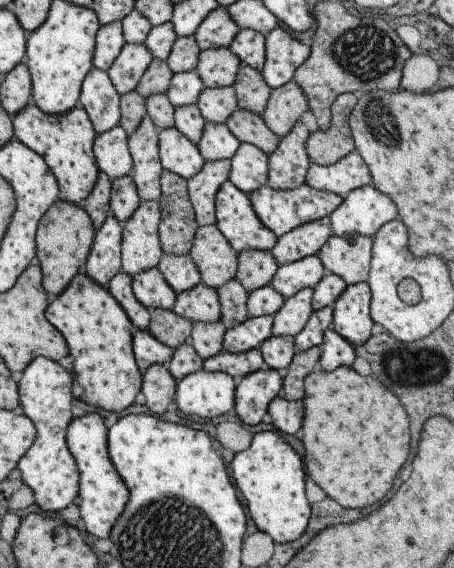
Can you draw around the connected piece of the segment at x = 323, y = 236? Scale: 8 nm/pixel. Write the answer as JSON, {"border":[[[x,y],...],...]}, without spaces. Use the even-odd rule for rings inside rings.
{"border":[[[329,217],[310,221],[278,238],[271,255],[279,266],[290,264],[317,255],[333,235]]]}

